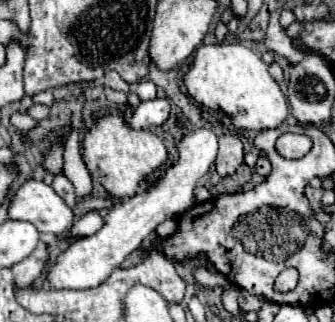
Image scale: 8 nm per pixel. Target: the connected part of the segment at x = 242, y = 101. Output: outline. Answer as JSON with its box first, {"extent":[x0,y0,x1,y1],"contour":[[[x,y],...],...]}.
{"extent":[184,43,288,129],"contour":[[[240,43],[202,45],[196,51],[188,75],[184,77],[184,85],[194,101],[214,111],[224,111],[238,129],[274,129],[288,117],[288,99],[268,73],[268,65],[258,53]]]}

